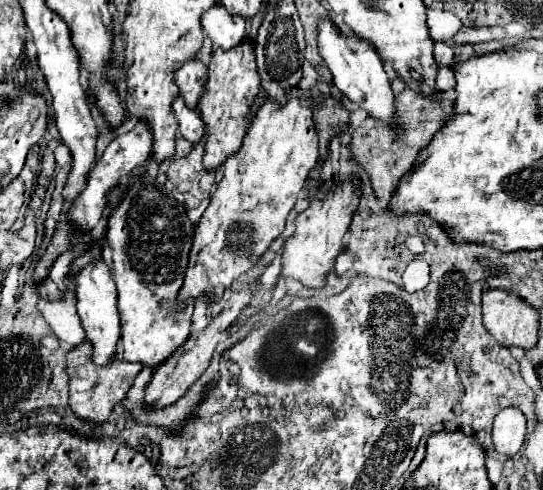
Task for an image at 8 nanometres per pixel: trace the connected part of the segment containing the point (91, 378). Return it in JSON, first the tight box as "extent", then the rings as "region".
{"extent":[66,339,144,423],"region":[[[88,339],[82,341],[78,347],[70,349],[66,355],[66,373],[70,377],[70,399],[68,399],[70,409],[82,419],[90,419],[94,423],[106,421],[112,409],[116,407],[116,403],[120,403],[126,397],[128,389],[132,387],[142,367],[144,365],[122,361],[118,355],[112,357],[106,365],[96,365],[92,361],[92,343]]]}

